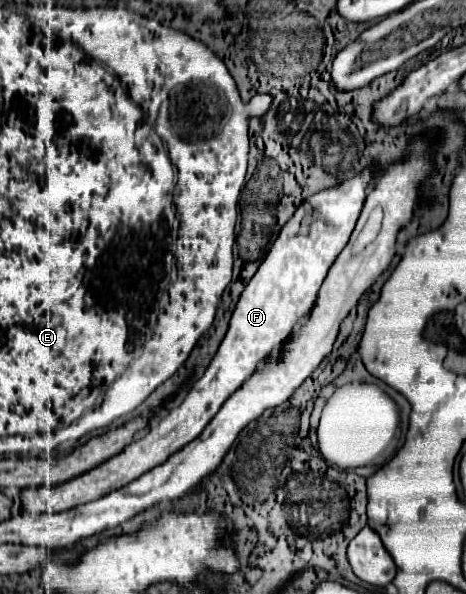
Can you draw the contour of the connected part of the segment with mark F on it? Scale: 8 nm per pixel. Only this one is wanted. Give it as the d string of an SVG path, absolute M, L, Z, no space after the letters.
M377 163L369 165L365 173L359 173L353 179L341 181L329 189L323 189L311 197L307 197L295 211L295 215L283 225L277 239L273 241L269 253L261 261L257 273L243 289L239 303L229 321L229 329L225 339L221 341L217 353L213 355L209 367L203 377L197 379L187 395L179 399L165 417L149 429L149 433L127 445L121 453L113 455L105 463L93 467L91 471L55 485L55 487L37 487L35 489L35 505L43 513L59 513L89 501L95 501L107 495L113 489L119 489L145 471L153 469L167 461L171 453L193 441L205 425L213 419L219 407L235 393L263 363L263 359L281 345L285 337L291 335L293 327L309 315L317 301L317 291L345 243L349 241L351 231L355 229L357 217L361 213L361 205L365 203L369 183L373 181L373 173L377 173Z

